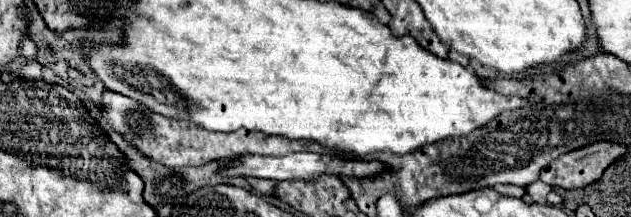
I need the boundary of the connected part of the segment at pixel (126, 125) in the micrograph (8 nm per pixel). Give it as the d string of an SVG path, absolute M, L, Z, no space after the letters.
M107 91L103 95L101 105L107 111L109 123L133 145L141 149L147 157L161 161L163 165L169 167L183 167L183 165L205 165L213 159L223 159L233 155L245 155L245 153L257 153L257 155L285 155L293 151L321 151L319 145L313 145L309 141L291 141L287 137L277 137L277 135L267 135L259 131L247 131L247 129L237 129L237 133L213 133L207 129L201 129L199 125L193 125L191 121L177 121L169 117L161 117L143 105L137 105L137 101Z

